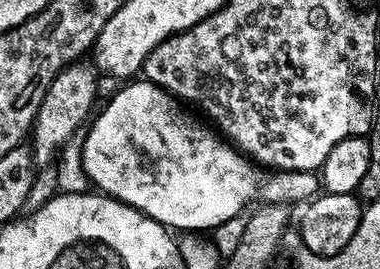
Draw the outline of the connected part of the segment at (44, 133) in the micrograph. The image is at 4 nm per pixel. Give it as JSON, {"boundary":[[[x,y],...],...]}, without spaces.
{"boundary":[[[82,60],[71,62],[46,87],[46,95],[36,112],[28,135],[28,145],[31,154],[34,155],[35,167],[51,165],[59,157],[62,147],[70,137],[83,129],[84,123],[95,109],[94,97],[98,94],[100,78],[93,65],[86,63],[85,66],[84,63],[85,61]]]}

